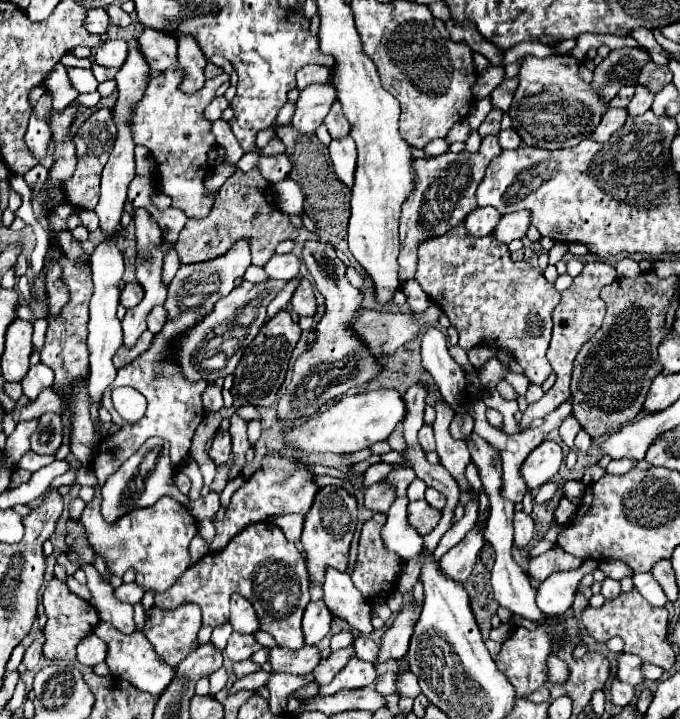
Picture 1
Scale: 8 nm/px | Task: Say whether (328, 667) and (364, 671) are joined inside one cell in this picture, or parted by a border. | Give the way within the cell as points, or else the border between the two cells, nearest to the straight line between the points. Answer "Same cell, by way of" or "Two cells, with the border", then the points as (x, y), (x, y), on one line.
Two cells, with the border (319, 687), (323, 687), (327, 684), (330, 684), (333, 681), (333, 678), (344, 668), (344, 665), (347, 663), (347, 660), (355, 656)

